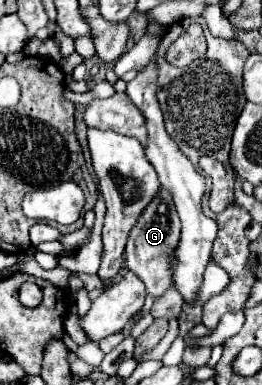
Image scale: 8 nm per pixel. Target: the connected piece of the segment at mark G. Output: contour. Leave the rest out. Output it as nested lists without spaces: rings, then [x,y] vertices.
[[[162,187],[158,195],[146,205],[146,209],[140,213],[136,225],[132,227],[128,241],[126,241],[126,265],[132,273],[136,273],[150,295],[156,299],[172,285],[172,271],[170,271],[170,261],[168,253],[174,251],[174,247],[180,241],[180,219],[176,215],[172,195]]]

